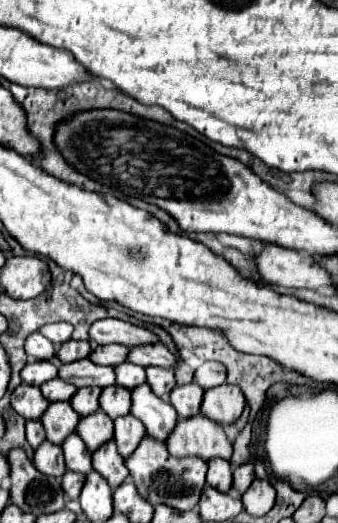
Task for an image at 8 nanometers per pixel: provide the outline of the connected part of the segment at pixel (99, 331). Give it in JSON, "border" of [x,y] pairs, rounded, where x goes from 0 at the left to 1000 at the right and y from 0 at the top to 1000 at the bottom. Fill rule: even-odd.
{"border":[[[302,608],[266,623],[266,650],[284,658],[367,658],[367,662],[414,662],[467,654],[467,646],[432,631],[426,623],[402,623],[391,616]]]}

